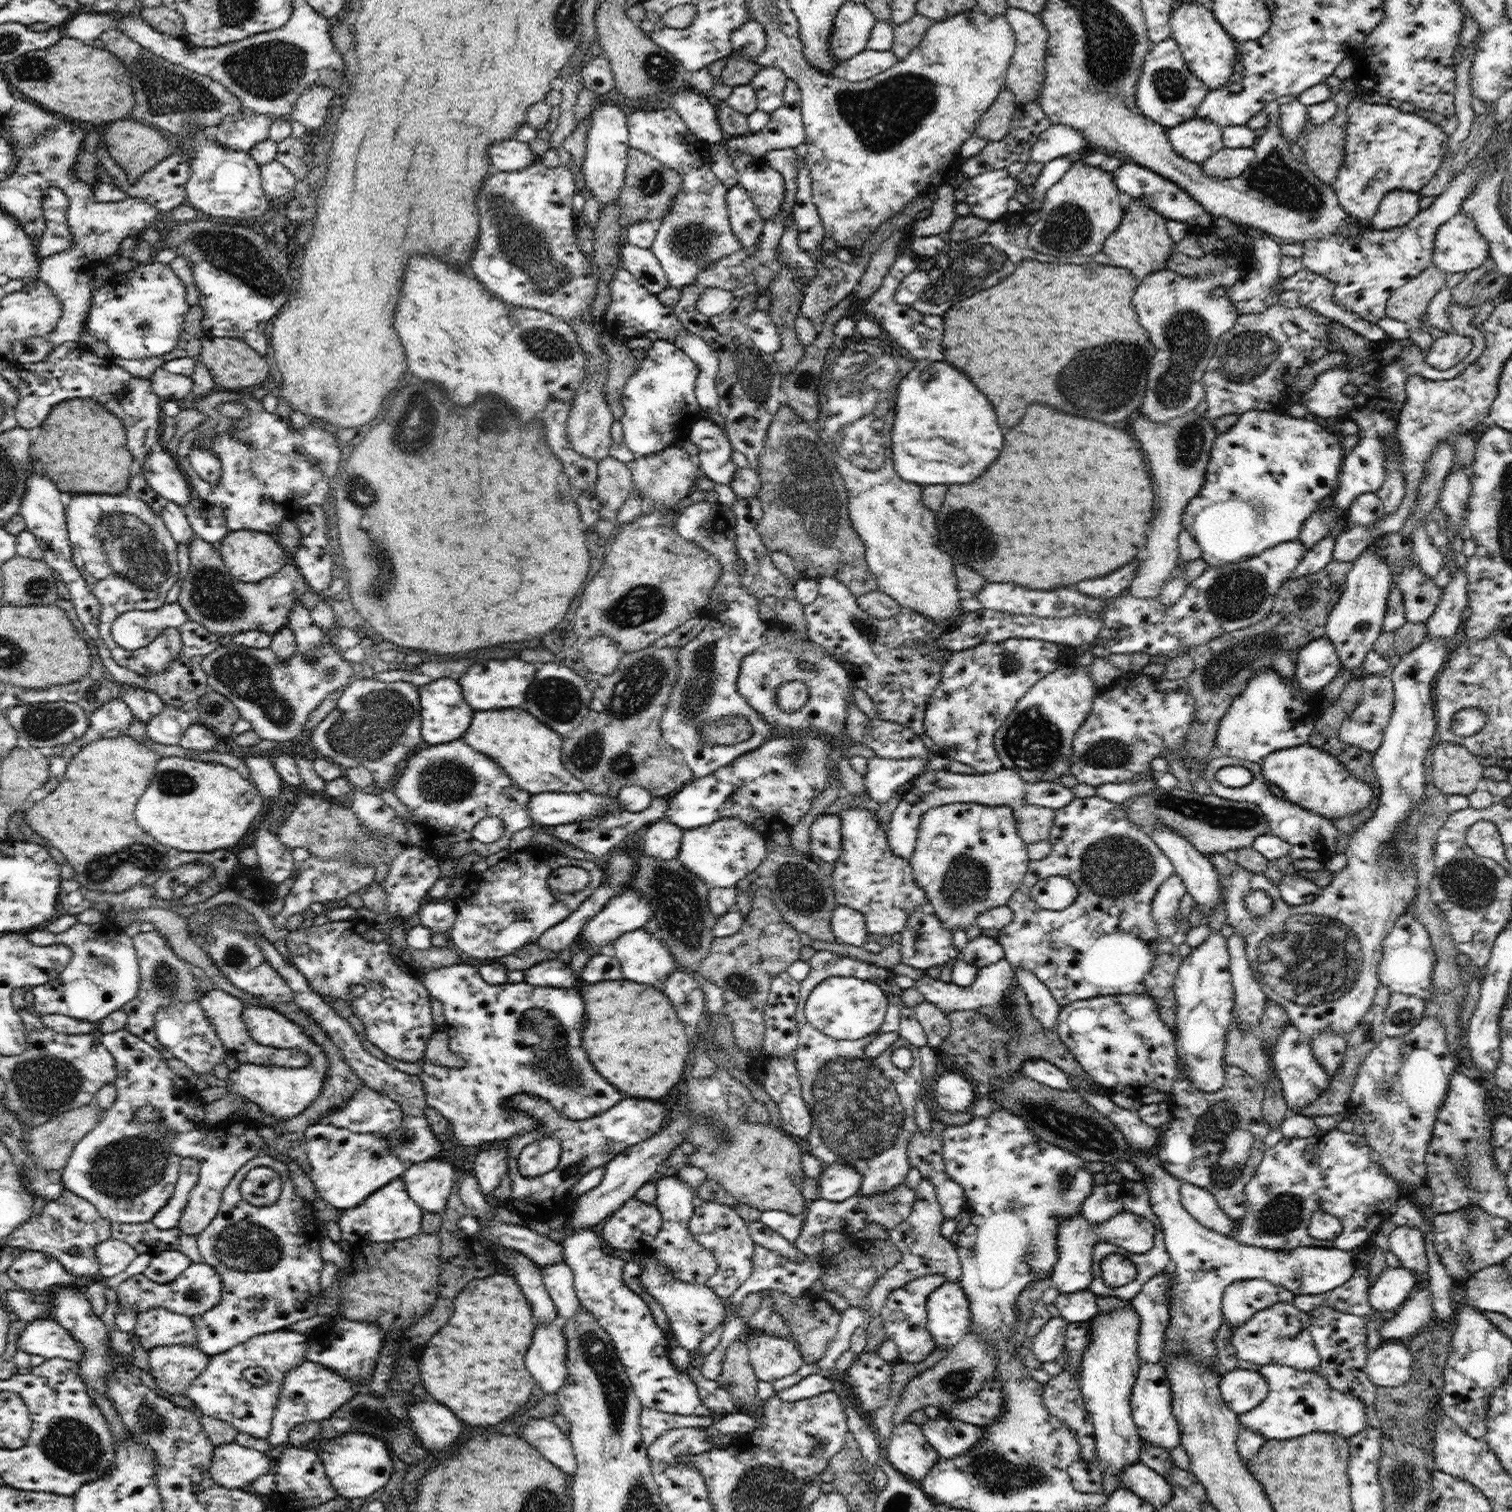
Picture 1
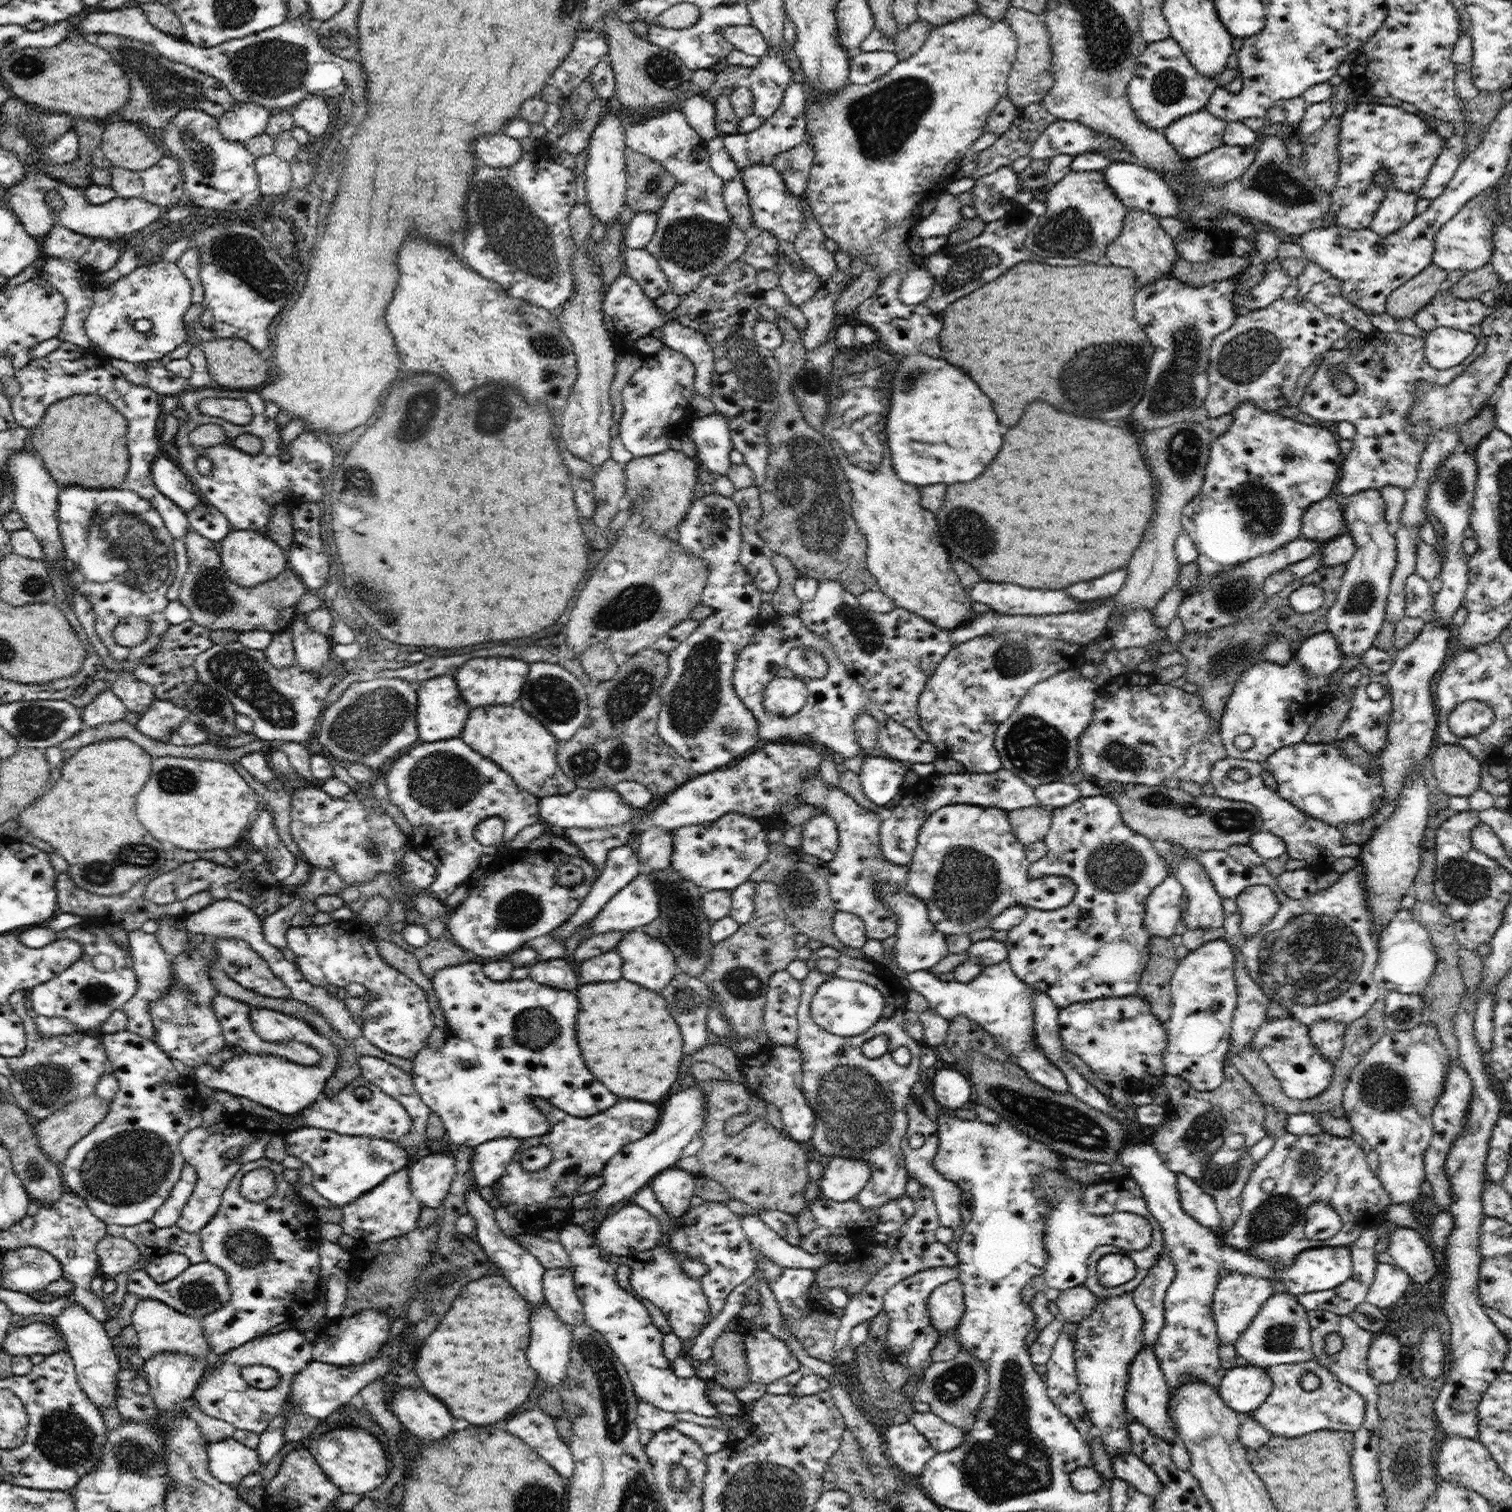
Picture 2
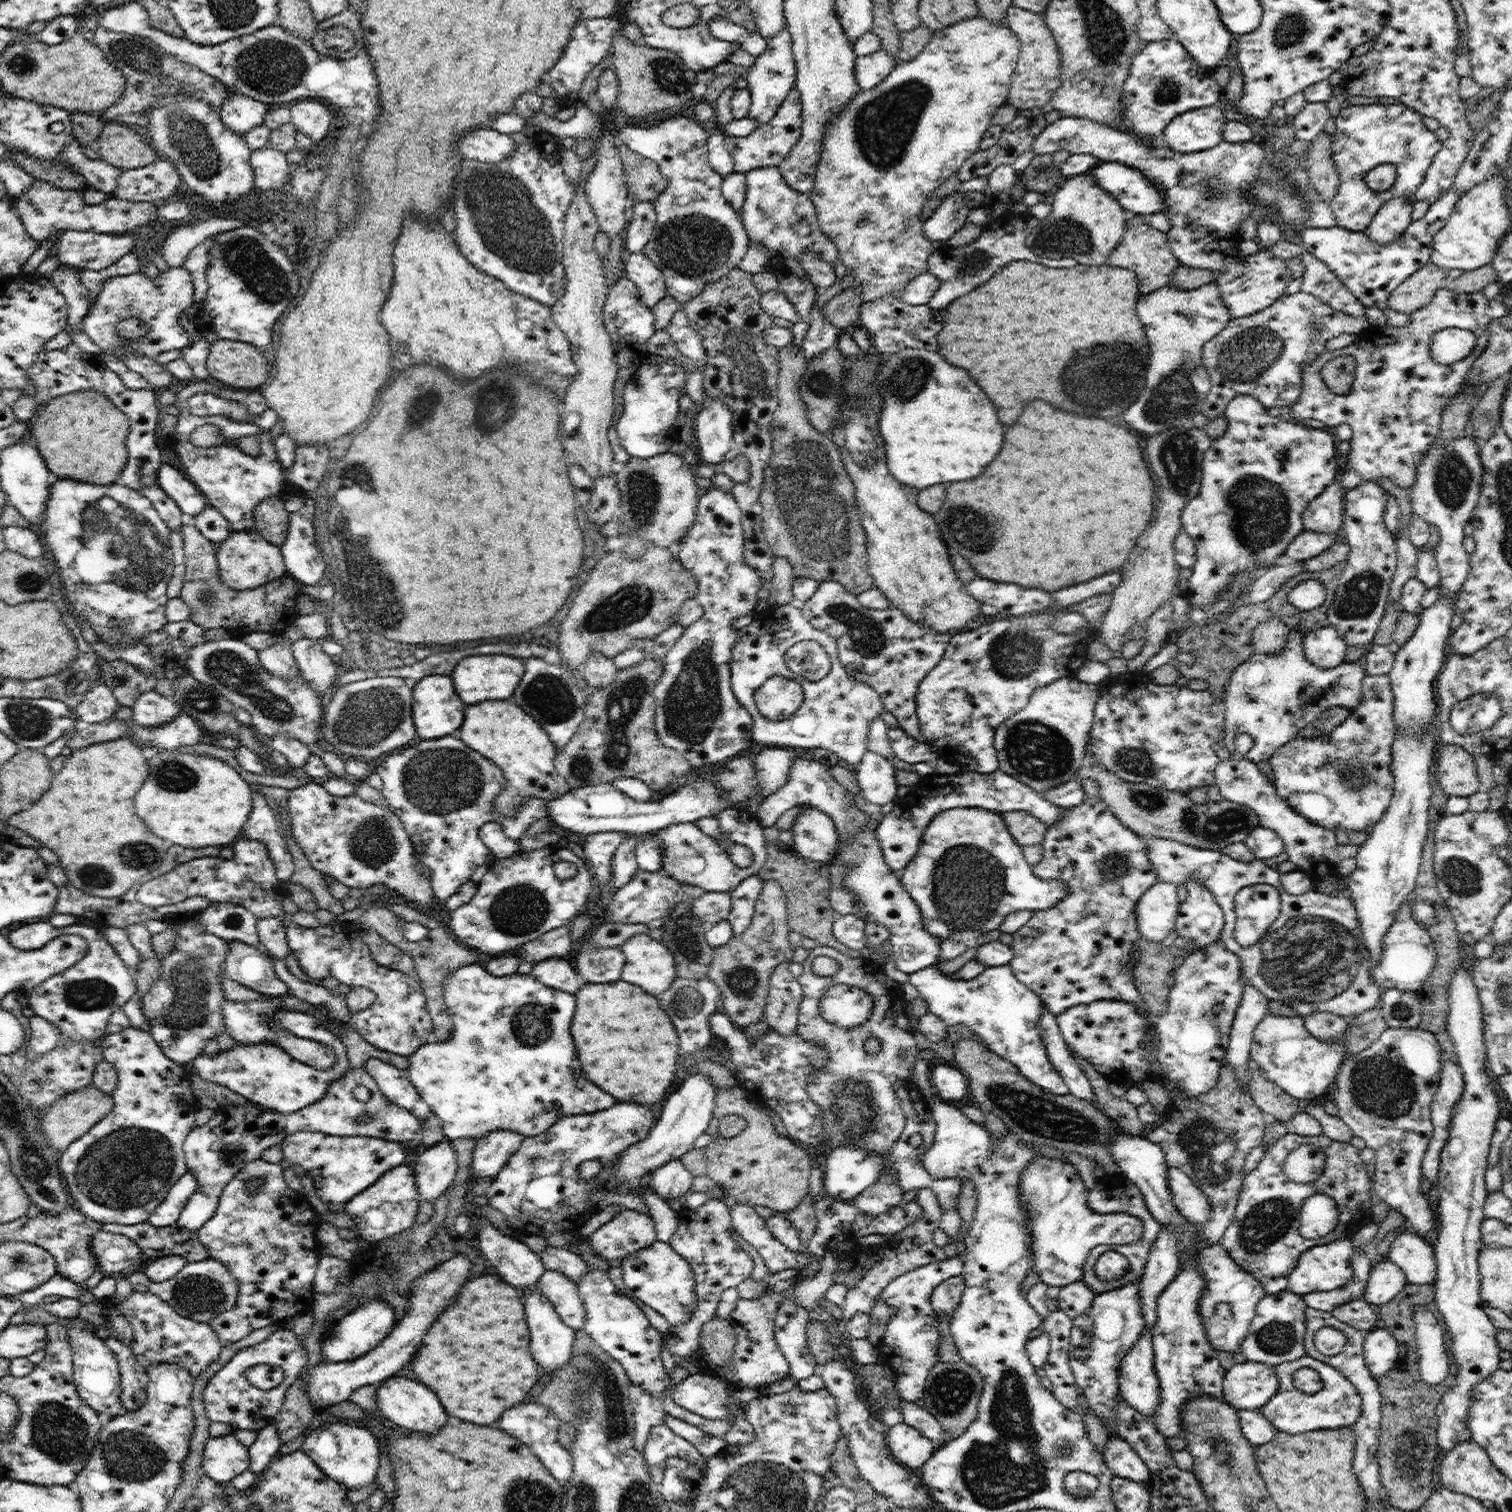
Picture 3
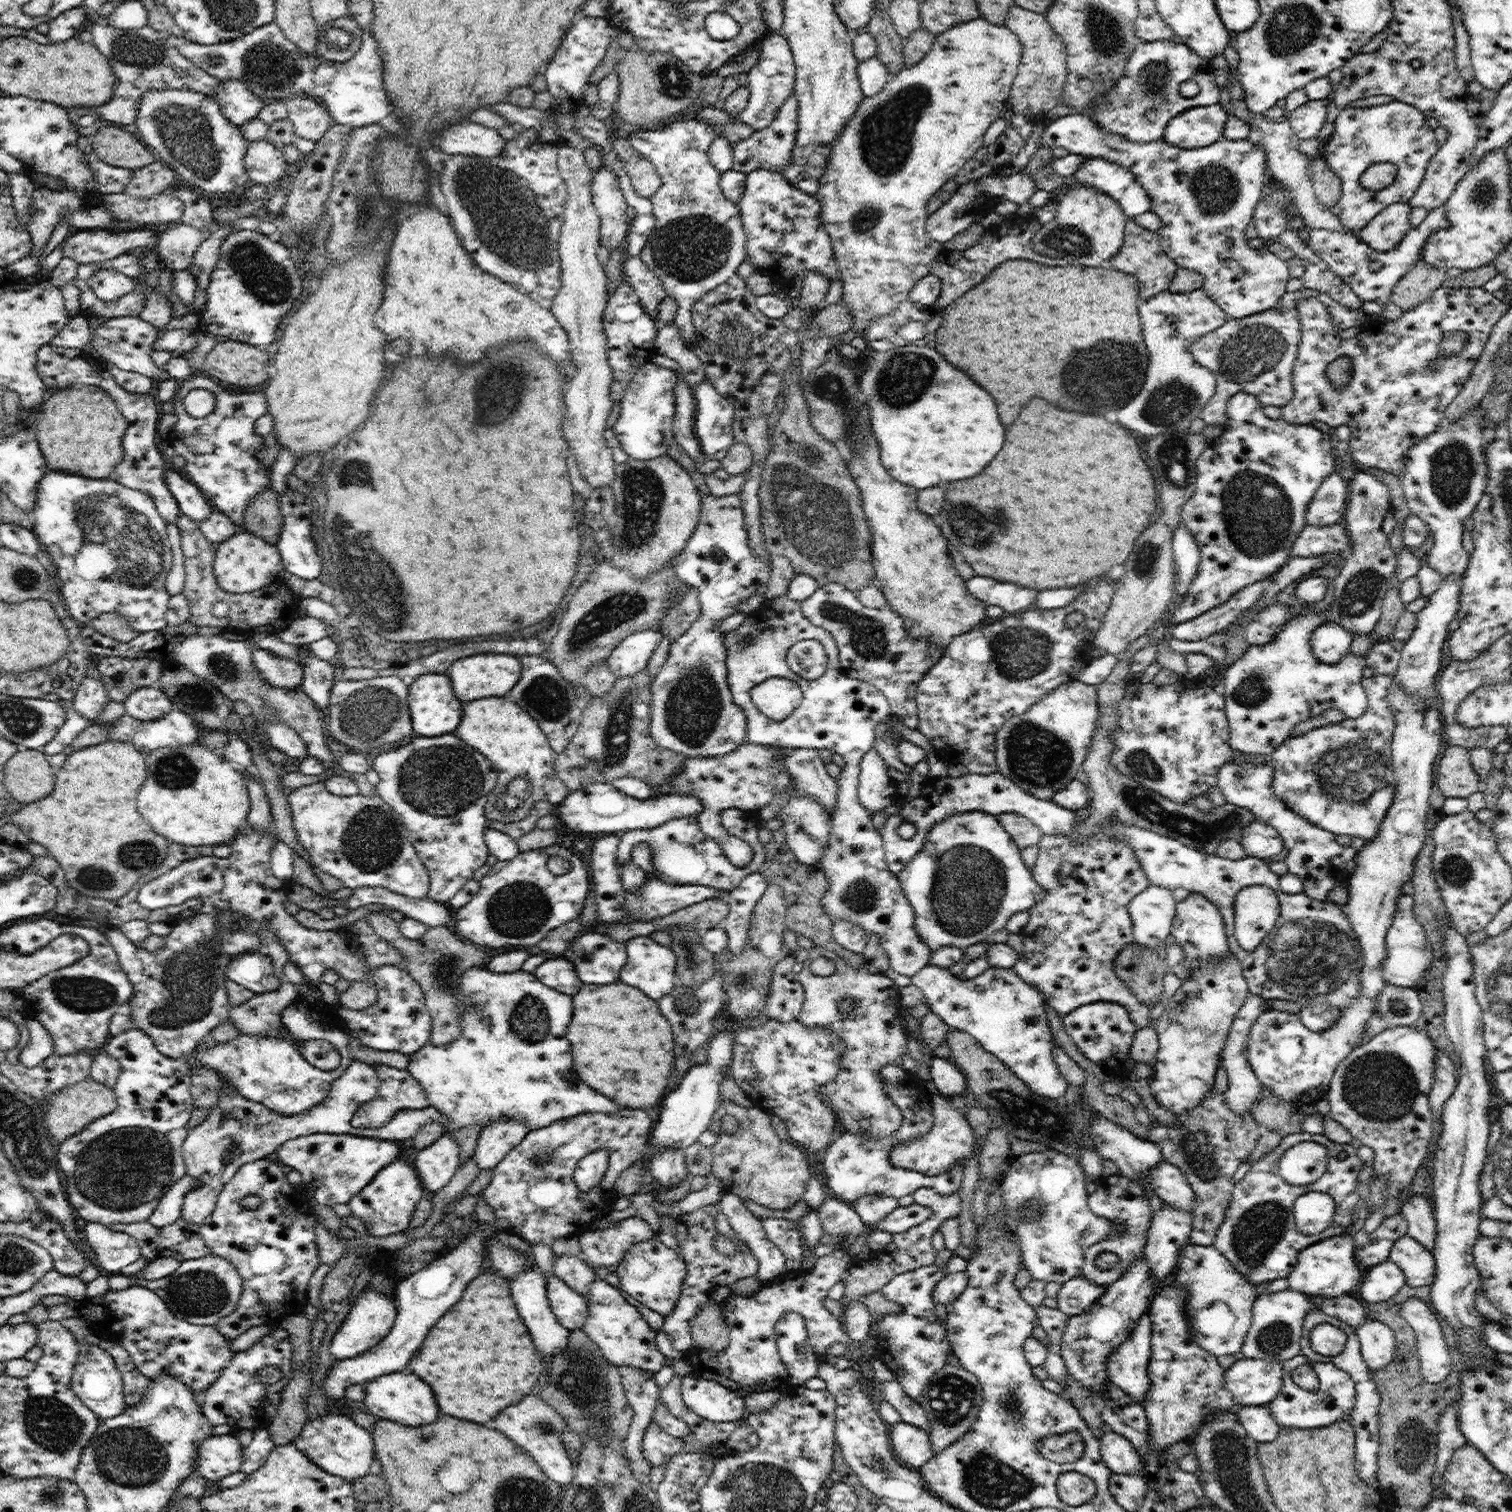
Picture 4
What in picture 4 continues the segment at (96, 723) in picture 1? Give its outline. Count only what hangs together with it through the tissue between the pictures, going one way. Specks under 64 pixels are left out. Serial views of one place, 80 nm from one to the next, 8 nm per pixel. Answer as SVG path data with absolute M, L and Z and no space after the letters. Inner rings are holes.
M85 676L73 698L71 710L88 720L97 722L100 713L109 701L104 683L101 680Z

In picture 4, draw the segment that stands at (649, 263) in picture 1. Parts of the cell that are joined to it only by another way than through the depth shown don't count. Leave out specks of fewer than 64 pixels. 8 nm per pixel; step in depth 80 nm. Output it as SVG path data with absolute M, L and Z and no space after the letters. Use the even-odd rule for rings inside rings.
M627 256L623 267L626 282L635 288L644 310L658 324L658 305L667 296L663 282L644 264L640 256Z

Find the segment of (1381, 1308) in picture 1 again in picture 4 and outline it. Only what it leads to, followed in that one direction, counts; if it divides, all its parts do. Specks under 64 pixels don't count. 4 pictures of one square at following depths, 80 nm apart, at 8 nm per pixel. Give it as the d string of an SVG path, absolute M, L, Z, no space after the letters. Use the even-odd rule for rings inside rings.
M1390 1260L1366 1269L1360 1283L1360 1294L1368 1302L1386 1302L1392 1298L1405 1283L1402 1269Z

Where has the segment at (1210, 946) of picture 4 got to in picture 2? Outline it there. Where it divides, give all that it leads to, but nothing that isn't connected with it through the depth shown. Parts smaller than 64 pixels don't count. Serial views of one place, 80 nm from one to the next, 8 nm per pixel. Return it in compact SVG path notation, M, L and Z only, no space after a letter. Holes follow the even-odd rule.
M1180 859L1175 876L1188 897L1184 924L1186 928L1218 928L1224 924L1223 902L1208 878L1208 872L1196 859Z

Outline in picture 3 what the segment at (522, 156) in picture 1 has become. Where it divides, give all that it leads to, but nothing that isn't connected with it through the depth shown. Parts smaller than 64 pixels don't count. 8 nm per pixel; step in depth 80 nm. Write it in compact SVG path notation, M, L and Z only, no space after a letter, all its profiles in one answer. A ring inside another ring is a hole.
M486 126L468 132L460 140L460 154L464 159L469 158L482 163L498 164L508 158L515 149L516 143L509 135Z

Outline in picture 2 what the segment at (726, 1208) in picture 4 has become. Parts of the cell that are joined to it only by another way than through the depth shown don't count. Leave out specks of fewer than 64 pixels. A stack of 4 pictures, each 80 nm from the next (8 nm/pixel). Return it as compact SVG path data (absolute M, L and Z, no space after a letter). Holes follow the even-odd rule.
M750 1214L739 1216L740 1226L744 1229L746 1238L755 1252L770 1257L774 1262L788 1268L819 1269L829 1261L829 1253L821 1252L810 1254L800 1245L792 1246L777 1232L768 1227L760 1216Z

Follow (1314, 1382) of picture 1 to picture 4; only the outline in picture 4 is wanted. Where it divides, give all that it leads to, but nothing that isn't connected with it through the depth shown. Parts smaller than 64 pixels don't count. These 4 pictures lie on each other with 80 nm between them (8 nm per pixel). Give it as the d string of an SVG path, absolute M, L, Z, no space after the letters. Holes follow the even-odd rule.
M1300 1354L1294 1358L1282 1361L1283 1385L1280 1392L1267 1404L1272 1418L1281 1428L1315 1429L1320 1426L1328 1426L1339 1420L1348 1421L1356 1404L1355 1382L1350 1375L1331 1360L1310 1362L1310 1359ZM1300 1364L1313 1366L1320 1383L1318 1391L1306 1391L1292 1381L1292 1370Z

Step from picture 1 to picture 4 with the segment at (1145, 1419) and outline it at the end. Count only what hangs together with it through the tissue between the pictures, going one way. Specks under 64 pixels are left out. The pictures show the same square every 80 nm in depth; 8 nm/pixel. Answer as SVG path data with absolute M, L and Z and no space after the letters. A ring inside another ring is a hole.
M1144 1314L1128 1338L1112 1351L1107 1362L1107 1371L1112 1382L1141 1404L1151 1390L1148 1372L1151 1334L1151 1318Z

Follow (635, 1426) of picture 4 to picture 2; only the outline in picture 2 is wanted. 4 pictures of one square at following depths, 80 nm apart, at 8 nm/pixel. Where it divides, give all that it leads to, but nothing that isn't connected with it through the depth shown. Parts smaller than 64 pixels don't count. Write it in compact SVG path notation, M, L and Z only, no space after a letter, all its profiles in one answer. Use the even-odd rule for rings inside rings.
M637 1396L636 1424L640 1429L640 1442L646 1446L657 1430L673 1427L679 1418L670 1411L644 1402Z

